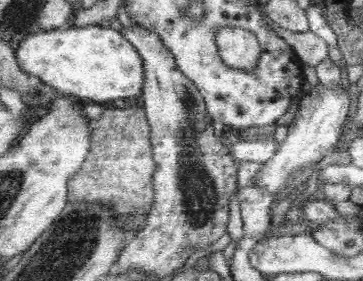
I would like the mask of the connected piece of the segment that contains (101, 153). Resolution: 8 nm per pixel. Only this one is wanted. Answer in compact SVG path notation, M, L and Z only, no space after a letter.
M112 105L105 108L99 121L90 124L91 153L82 163L81 169L69 180L69 202L100 201L108 203L117 214L121 214L121 226L135 234L146 225L147 213L153 203L153 160L150 143L150 125L143 107L119 109Z

